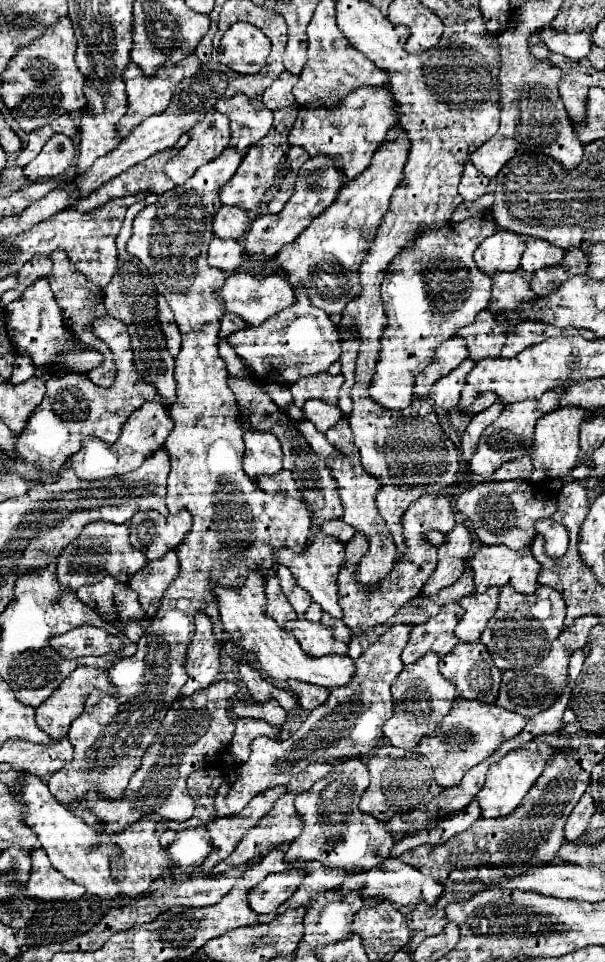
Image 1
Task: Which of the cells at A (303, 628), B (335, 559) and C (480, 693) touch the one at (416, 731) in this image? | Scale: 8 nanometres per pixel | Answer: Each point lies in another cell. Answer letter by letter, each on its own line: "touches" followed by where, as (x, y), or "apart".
A: apart
B: apart
C: touches (447, 678)

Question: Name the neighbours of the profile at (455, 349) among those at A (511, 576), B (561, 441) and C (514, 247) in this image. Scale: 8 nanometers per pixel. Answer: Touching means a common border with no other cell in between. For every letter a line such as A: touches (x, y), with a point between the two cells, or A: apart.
A: apart
B: apart
C: apart

